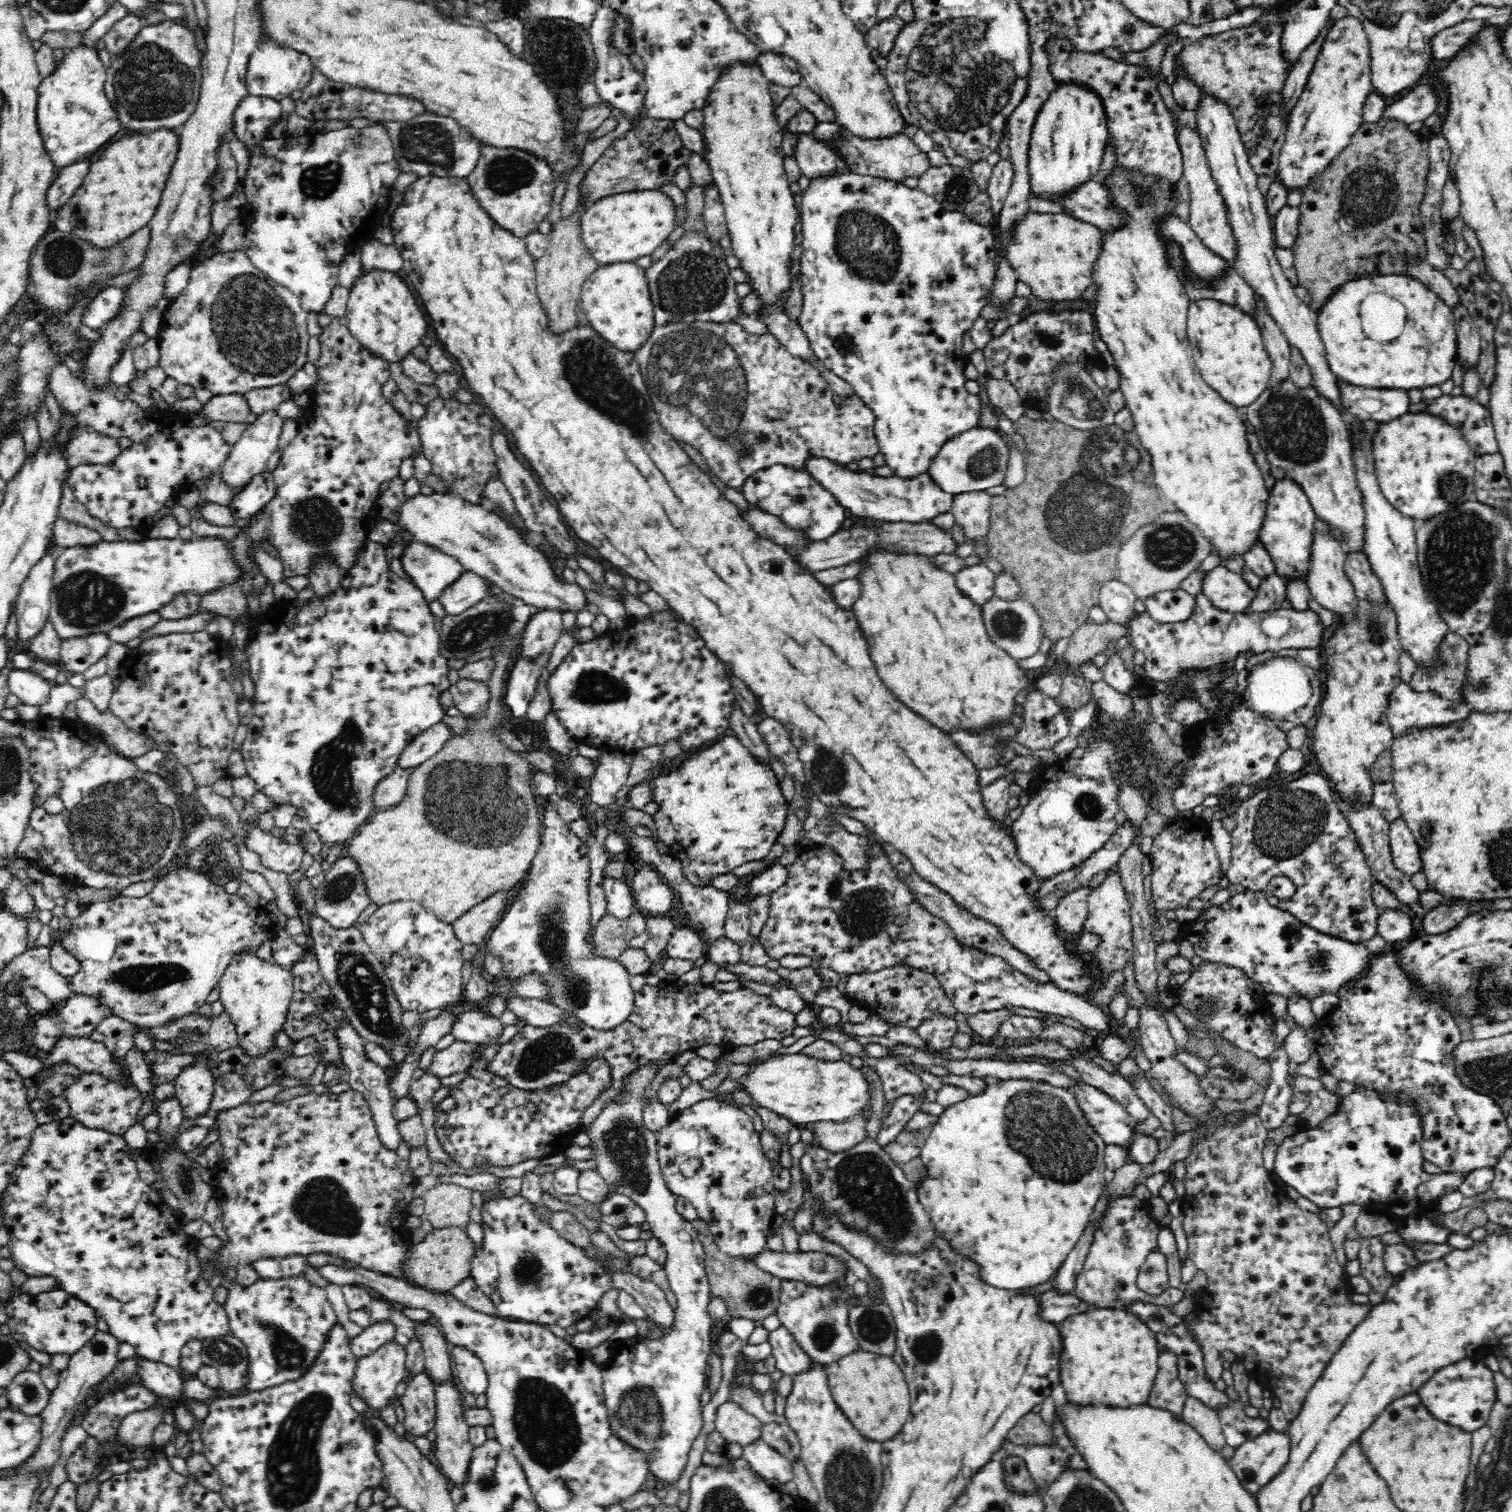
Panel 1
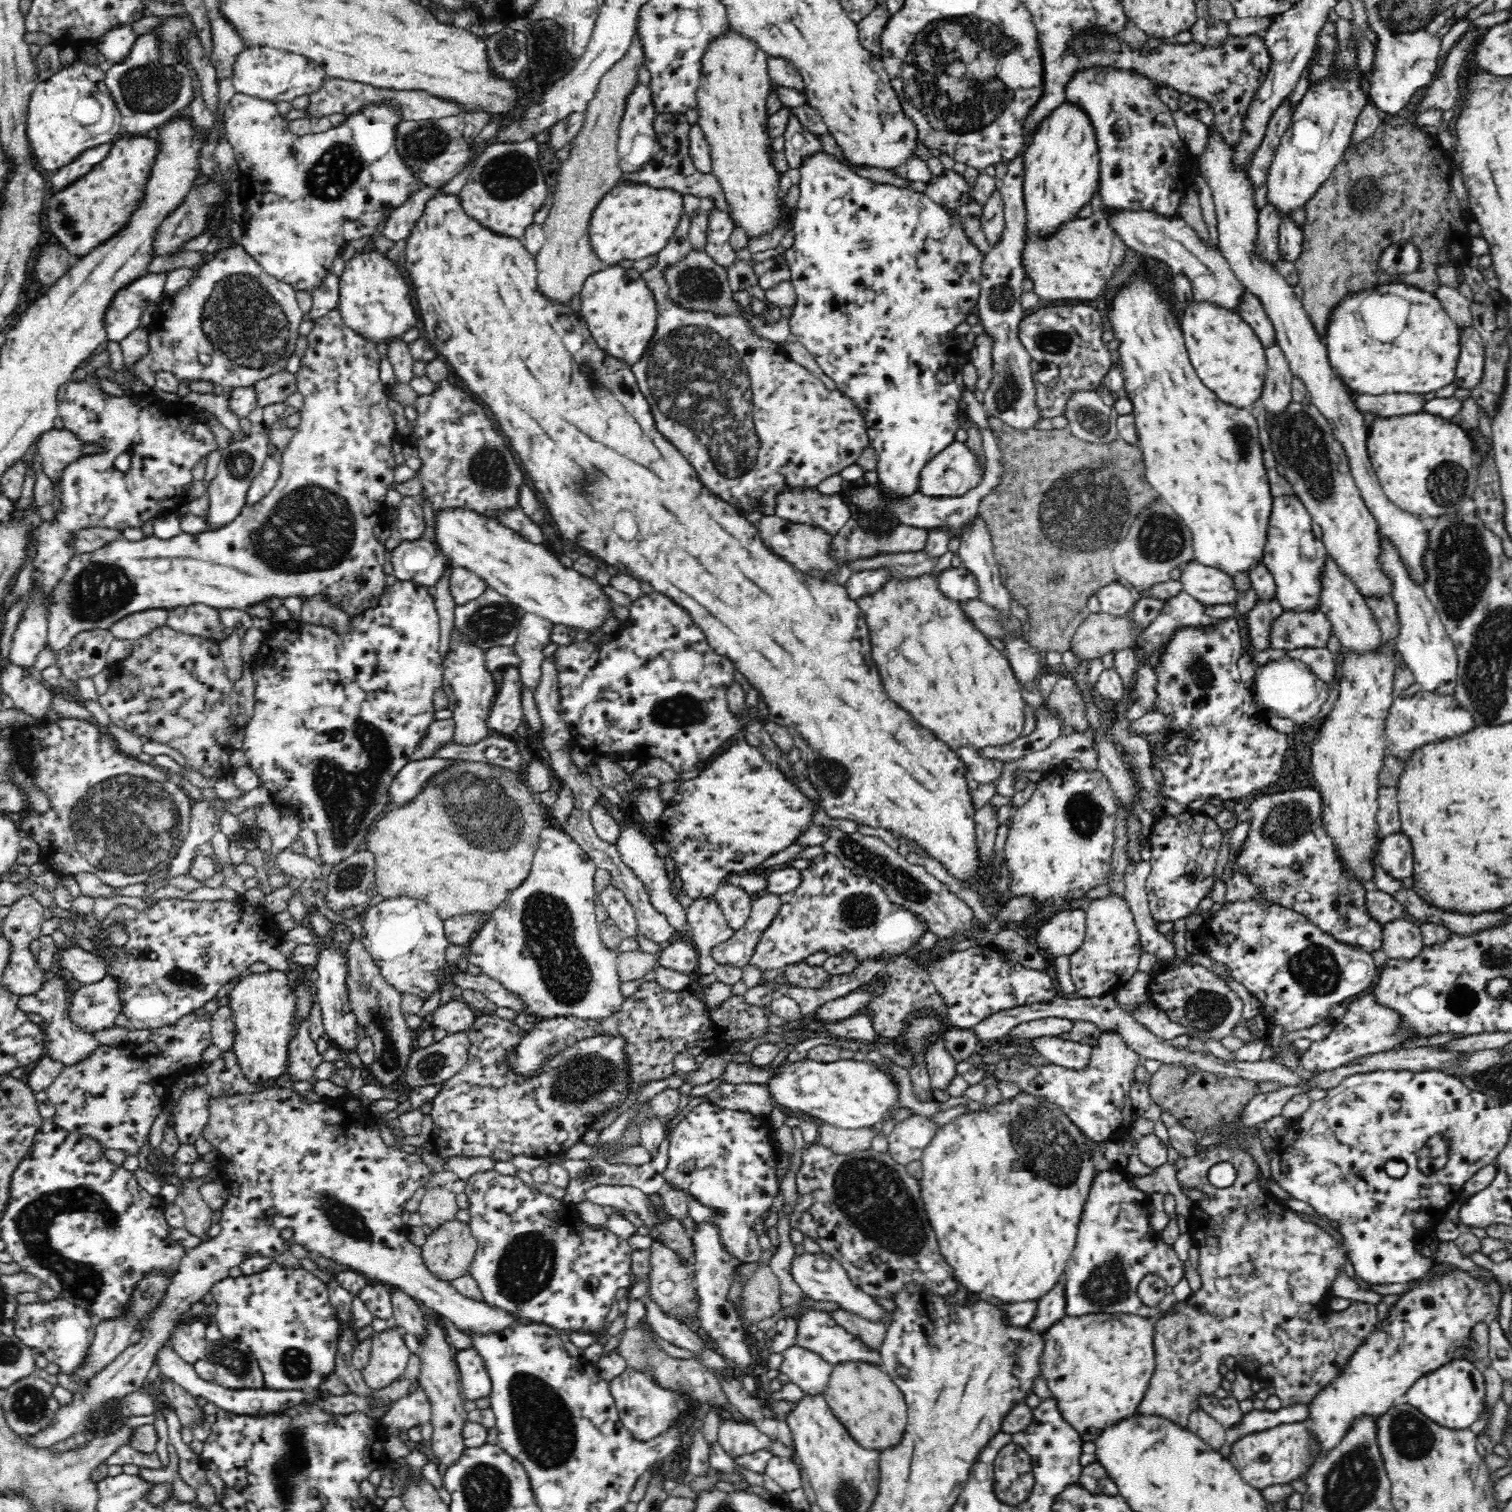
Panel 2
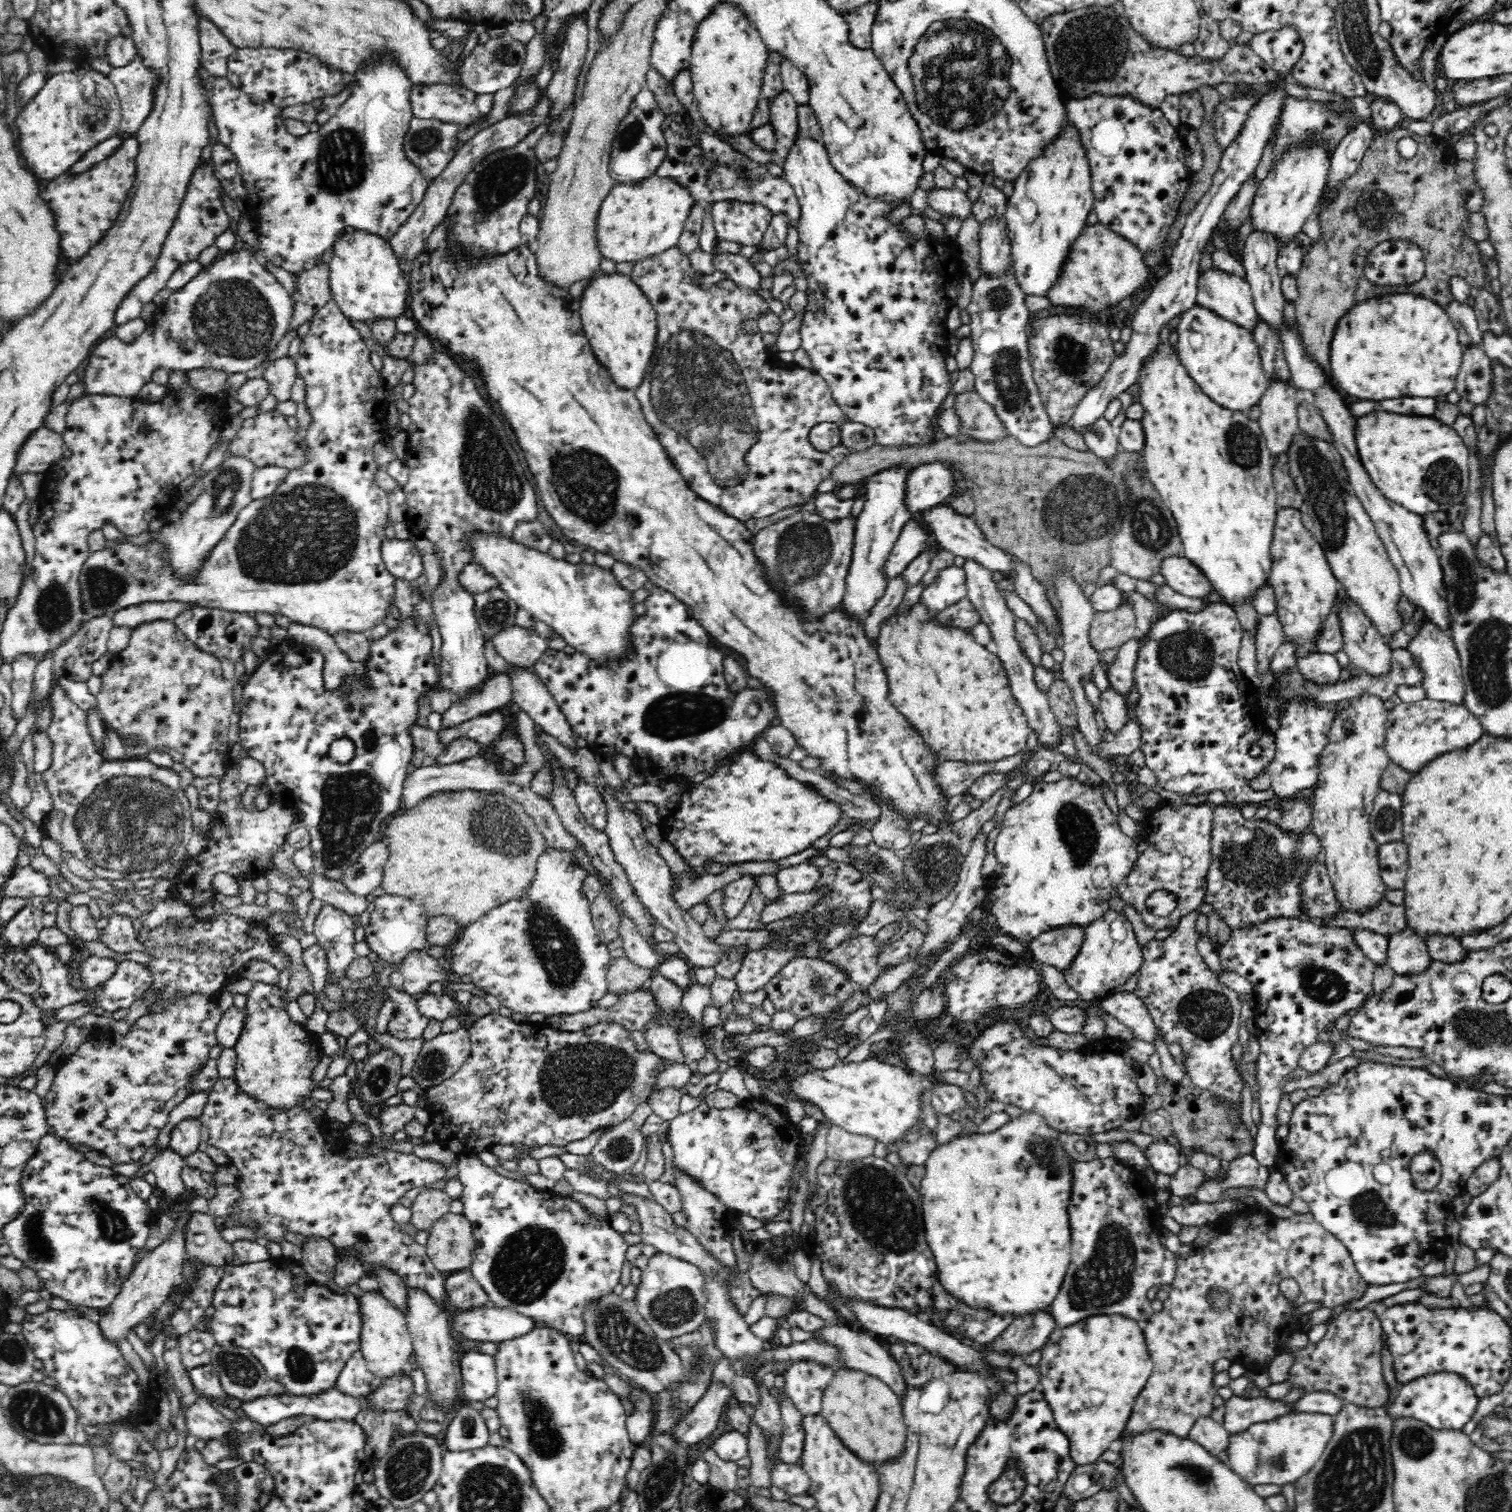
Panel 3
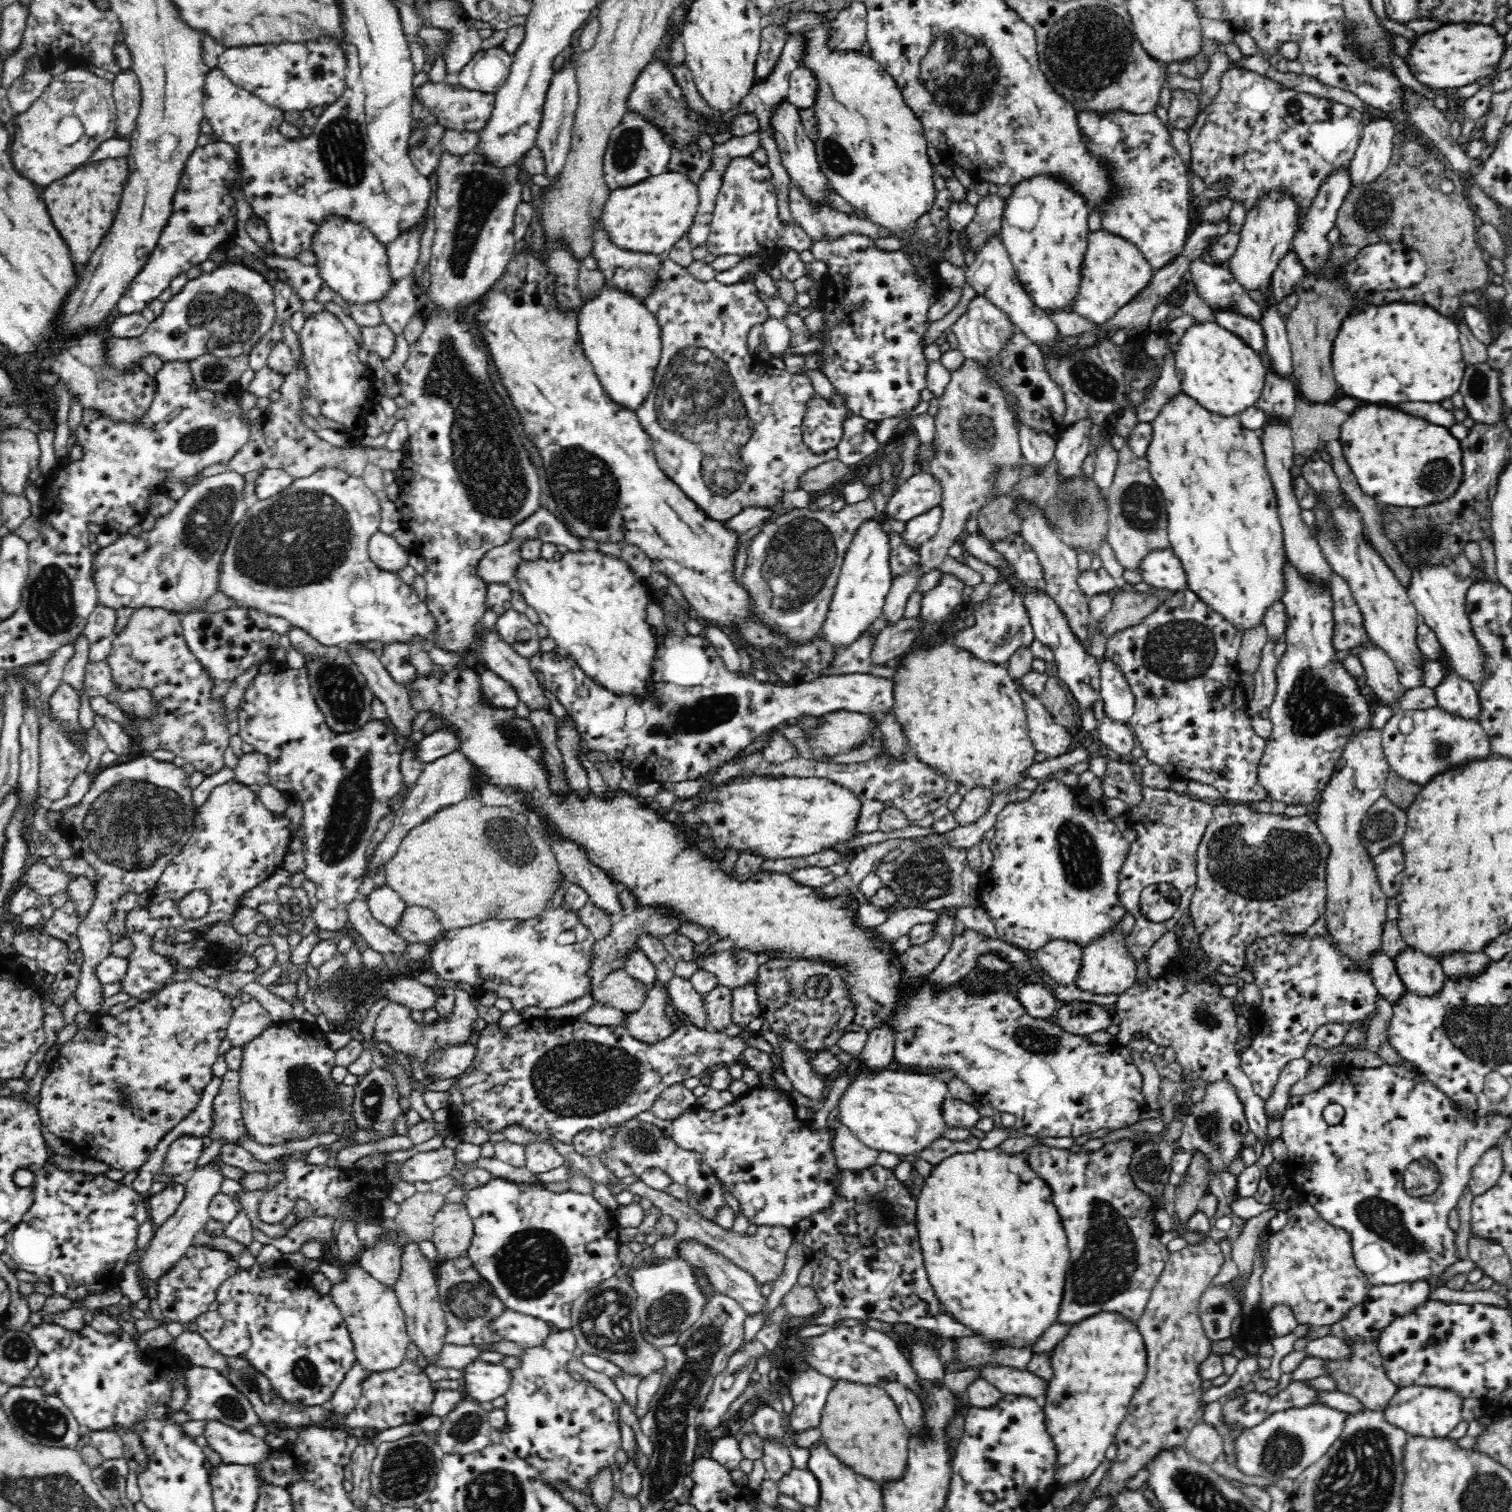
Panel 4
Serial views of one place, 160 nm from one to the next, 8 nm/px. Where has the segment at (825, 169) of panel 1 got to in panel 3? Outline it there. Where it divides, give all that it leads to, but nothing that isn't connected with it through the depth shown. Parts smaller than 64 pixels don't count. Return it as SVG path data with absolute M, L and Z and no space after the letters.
M785 90L780 97L772 98L770 104L770 123L776 131L776 147L774 151L780 158L788 159L795 148L796 141L800 139L800 127L797 115L798 103L795 102L788 91Z

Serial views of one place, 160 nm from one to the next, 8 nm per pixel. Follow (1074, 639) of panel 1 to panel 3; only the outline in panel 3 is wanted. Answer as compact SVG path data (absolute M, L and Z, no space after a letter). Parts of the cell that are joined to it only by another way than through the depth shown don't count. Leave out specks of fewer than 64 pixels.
M1124 602L1110 612L1095 611L1090 621L1088 639L1096 652L1120 649L1138 636L1135 612L1129 602Z

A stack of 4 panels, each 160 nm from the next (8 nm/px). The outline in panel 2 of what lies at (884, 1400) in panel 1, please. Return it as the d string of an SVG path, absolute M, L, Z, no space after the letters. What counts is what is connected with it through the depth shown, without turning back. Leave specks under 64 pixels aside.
M860 1359L833 1365L824 1393L836 1417L863 1447L884 1450L900 1442L906 1428L908 1406L902 1390L892 1382L891 1375L879 1363Z

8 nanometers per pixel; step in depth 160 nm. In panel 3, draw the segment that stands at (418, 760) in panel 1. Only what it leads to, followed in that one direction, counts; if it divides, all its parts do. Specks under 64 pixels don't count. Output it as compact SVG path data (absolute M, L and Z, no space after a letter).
M498 673L487 679L481 690L467 698L458 699L444 714L441 714L439 730L454 728L475 716L494 709L514 711L512 679L507 673Z

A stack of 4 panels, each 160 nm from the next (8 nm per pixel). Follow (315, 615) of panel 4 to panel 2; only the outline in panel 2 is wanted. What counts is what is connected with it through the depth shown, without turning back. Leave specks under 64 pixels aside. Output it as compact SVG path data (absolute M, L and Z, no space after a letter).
M338 309L316 319L316 324L314 324L314 328L307 335L307 338L308 346L301 357L300 370L297 374L297 390L302 394L304 400L300 413L301 421L296 432L294 432L294 436L292 436L280 456L279 475L272 491L256 505L244 508L233 522L220 527L218 530L204 531L199 534L182 532L179 536L174 536L169 540L161 540L153 535L138 540L138 542L130 542L130 540L122 538L108 542L106 546L93 551L74 553L74 556L66 562L68 568L64 570L60 582L52 587L50 602L47 606L49 610L47 643L52 646L55 652L58 653L58 650L68 646L78 634L98 628L100 630L109 630L114 622L118 622L122 618L130 616L130 614L156 608L169 610L177 606L202 603L213 609L236 608L247 610L250 606L260 604L260 602L270 598L285 599L295 596L306 600L316 593L328 593L330 599L340 603L340 607L351 615L361 613L368 607L374 607L377 604L377 598L383 591L386 577L383 572L386 549L376 541L374 528L381 523L380 518L384 517L388 511L385 499L389 487L395 482L394 476L398 465L394 462L394 444L403 443L404 439L398 434L394 417L392 417L388 406L388 399L392 394L391 385L384 382L384 378L380 378L380 360L382 360L382 356L376 348L376 343L370 342L350 330L344 324Z

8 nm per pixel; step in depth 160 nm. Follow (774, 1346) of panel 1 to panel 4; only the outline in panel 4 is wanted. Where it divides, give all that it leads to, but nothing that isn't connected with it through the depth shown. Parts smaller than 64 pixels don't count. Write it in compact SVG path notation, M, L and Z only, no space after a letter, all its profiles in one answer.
M812 1367L794 1369L788 1380L788 1392L794 1402L790 1416L794 1432L818 1428L827 1394L835 1380Z

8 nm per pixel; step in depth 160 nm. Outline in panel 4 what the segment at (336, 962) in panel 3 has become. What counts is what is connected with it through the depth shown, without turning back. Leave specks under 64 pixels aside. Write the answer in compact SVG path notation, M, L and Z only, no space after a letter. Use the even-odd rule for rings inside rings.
M276 664L278 676L258 673L250 682L240 700L235 716L238 718L238 736L245 747L267 756L269 762L269 784L289 800L302 802L303 821L306 836L303 841L306 878L317 887L317 905L311 912L316 920L316 931L342 934L346 926L347 904L356 896L362 883L363 868L366 864L366 850L372 844L378 822L392 811L396 796L404 790L404 773L400 769L404 747L396 739L386 719L372 718L349 733L340 733L326 723L324 712L318 707L310 687L310 671L304 668L282 670ZM336 746L346 747L346 758L342 762L331 757Z

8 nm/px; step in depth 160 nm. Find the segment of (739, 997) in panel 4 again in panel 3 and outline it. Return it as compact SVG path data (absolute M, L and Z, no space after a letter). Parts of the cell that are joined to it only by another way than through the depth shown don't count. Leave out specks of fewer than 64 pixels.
M831 860L825 867L819 868L819 871L820 878L812 889L823 890L825 893L822 893L811 907L795 912L796 924L792 930L780 928L780 930L772 931L771 939L765 945L759 949L750 950L744 957L742 969L735 977L740 995L763 989L772 978L775 978L776 974L780 973L780 970L784 969L788 962L792 962L794 958L802 957L804 946L818 942L816 934L830 930L834 924L842 924L842 922L851 922L857 928L868 918L873 899L872 888L864 874L861 874L853 865L838 860Z

